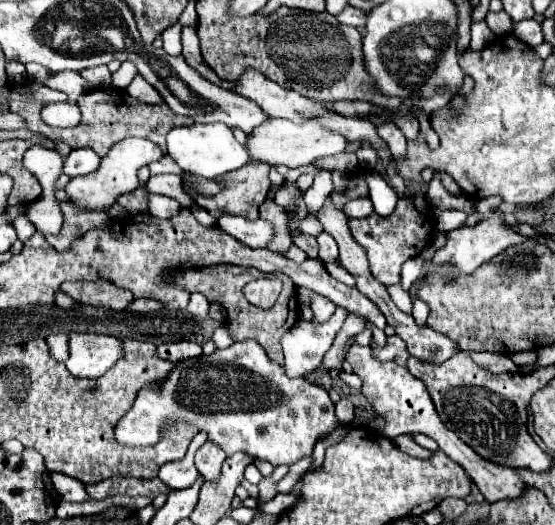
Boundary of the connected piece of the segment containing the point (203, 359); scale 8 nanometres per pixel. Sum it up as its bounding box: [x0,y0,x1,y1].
[115,340,337,466]

